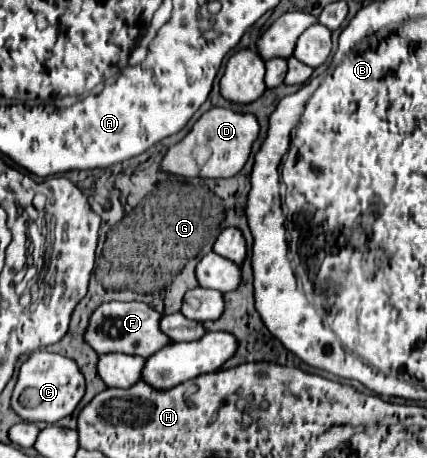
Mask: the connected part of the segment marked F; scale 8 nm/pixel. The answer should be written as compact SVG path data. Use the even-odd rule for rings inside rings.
M110 301L102 303L90 319L88 331L86 331L86 341L94 347L94 351L102 353L126 353L126 355L140 355L148 359L162 347L170 345L170 337L160 329L160 319L162 315L148 307L146 303L120 303L120 301Z

